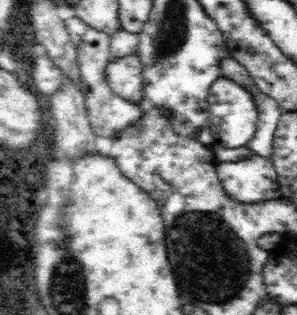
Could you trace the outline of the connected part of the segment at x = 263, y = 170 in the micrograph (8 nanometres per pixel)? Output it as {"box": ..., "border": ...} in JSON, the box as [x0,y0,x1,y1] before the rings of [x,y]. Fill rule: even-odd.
{"box":[216,154,281,204],"border":[[[257,154],[245,160],[216,163],[216,175],[225,194],[241,204],[281,198],[278,176],[271,159]]]}

